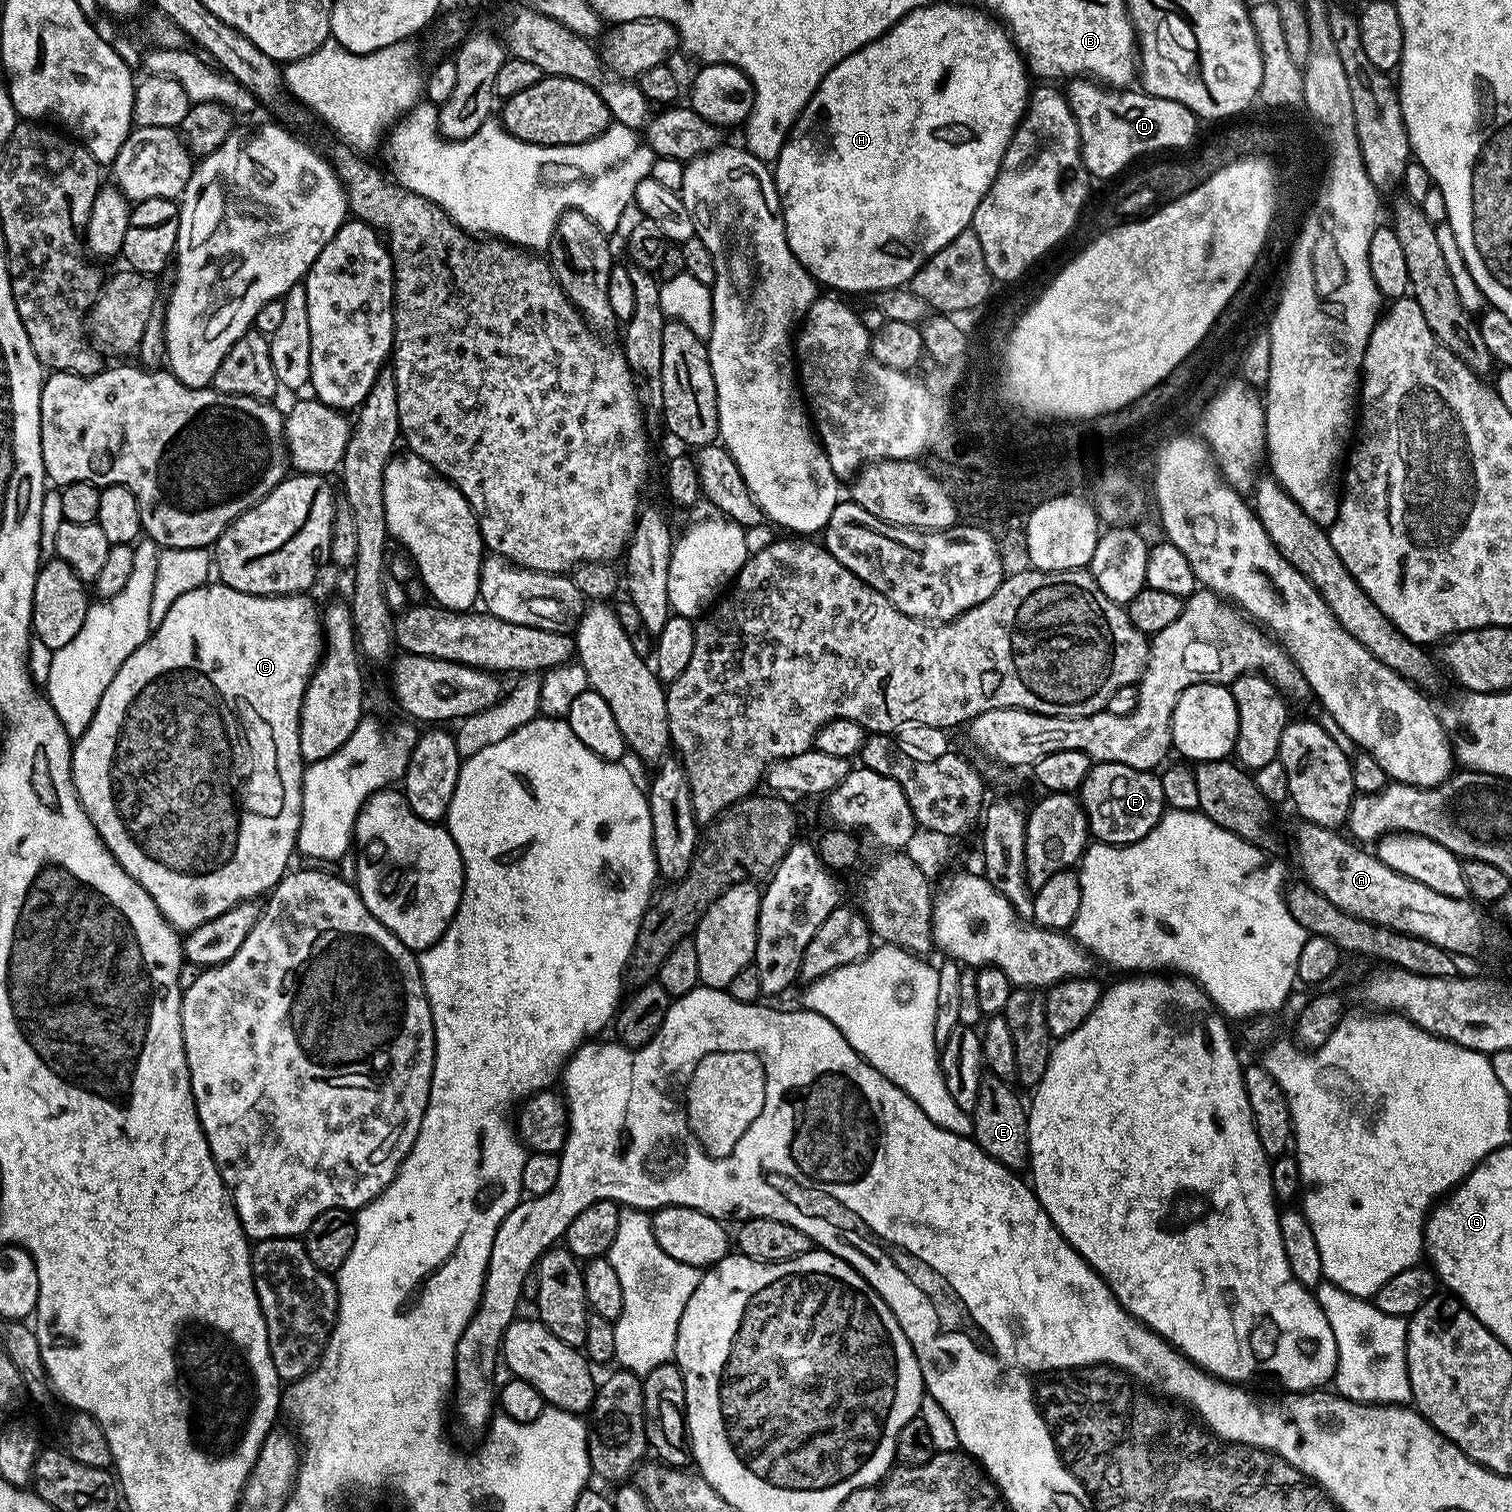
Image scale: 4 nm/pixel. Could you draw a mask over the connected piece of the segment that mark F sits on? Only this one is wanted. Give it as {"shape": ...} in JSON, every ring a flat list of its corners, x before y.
{"shape":[[1122,762,1093,763,1078,790,1078,799,1088,819,1089,833,1101,844,1119,846,1146,838,1166,811,1159,775]]}

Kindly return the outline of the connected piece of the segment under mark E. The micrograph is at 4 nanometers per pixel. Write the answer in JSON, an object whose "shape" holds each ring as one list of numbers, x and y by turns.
{"shape":[[985,1071,980,1079,978,1086,977,1104,970,1113,972,1119,971,1135,974,1137,976,1144,990,1158,994,1158,999,1164,1005,1164,1007,1168,1020,1170,1020,1167,1029,1163,1028,1154,1028,1110,1025,1101,1020,1101,1016,1097,1016,1092,1012,1089,1013,1085,1007,1080,998,1078,994,1073]]}

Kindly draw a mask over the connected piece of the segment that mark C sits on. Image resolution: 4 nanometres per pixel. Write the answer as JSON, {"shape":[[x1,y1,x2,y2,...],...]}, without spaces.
{"shape":[[209,582,203,584,201,588,190,590,190,594,182,594,182,598,178,598,178,602,174,602,174,606,170,606,170,610,166,610,166,618,162,618,162,622,158,627,152,629,150,635,142,642,142,646,138,646,138,650,134,650,134,654,130,654,130,658,126,658,126,662,122,662,118,674,114,674,114,682,110,682,110,686,106,686,106,694,102,694,102,702,98,702,98,710,94,714,90,726,75,741,72,750,72,781,76,787,80,804,86,810,86,814,96,828,97,834,102,838,102,842,110,850,113,858,116,859,116,863,122,866,122,870,126,870,126,874,130,874,130,878,134,878,139,882,142,890,146,890,146,894,150,894,154,898,160,913,167,918,173,928,181,933,187,934,193,928,210,922,210,918,218,918,218,914,230,910,236,904,252,902,260,898,256,896,262,895,261,897,263,897,265,893,275,888,281,876,289,871,288,859,294,856,296,835,300,829,304,769,306,767,306,762,300,753,300,707,304,701,304,691,308,685,308,677,312,675,316,665,320,663,325,646,322,612,319,607,316,609,316,604,310,597,311,595,308,594,251,596,242,590,234,590,230,586,219,582]]}

